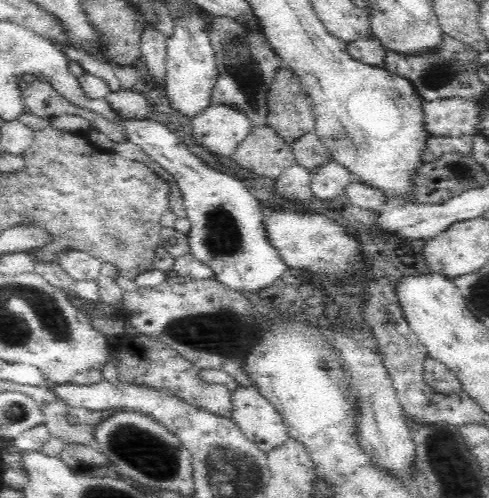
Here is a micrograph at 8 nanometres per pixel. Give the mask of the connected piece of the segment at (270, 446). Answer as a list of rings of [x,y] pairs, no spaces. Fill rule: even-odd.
[[[253,384],[232,385],[231,405],[231,418],[260,450],[269,453],[286,444],[289,436],[282,417]]]

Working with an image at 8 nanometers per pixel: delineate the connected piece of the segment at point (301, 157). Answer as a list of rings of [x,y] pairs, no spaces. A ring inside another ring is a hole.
[[[308,134],[293,148],[297,165],[313,173],[335,162],[332,152],[320,141],[318,134]]]

